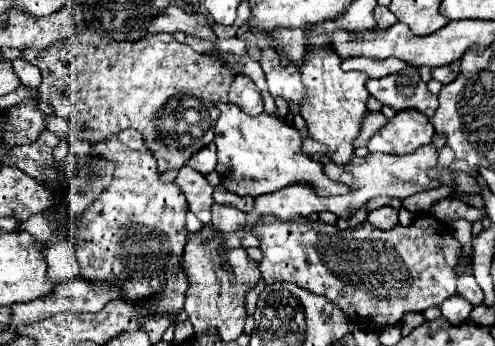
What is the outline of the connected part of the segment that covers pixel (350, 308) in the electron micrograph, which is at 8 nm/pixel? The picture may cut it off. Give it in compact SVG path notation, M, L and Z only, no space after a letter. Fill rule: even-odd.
M419 215L413 225L397 225L391 231L377 231L369 223L361 223L343 231L337 225L327 225L321 221L297 219L297 223L273 223L271 219L269 223L261 223L261 227L257 227L257 237L261 239L263 251L259 271L265 281L295 283L311 293L325 295L353 323L369 327L397 325L405 313L423 313L429 307L441 305L445 297L457 293L457 267L463 255L463 247L447 231L447 227L431 215Z

